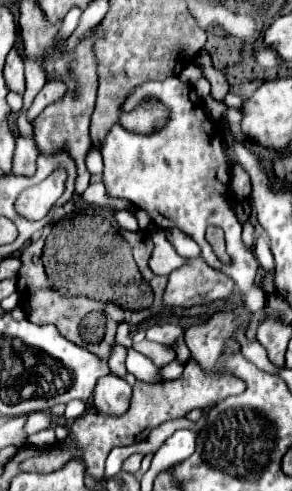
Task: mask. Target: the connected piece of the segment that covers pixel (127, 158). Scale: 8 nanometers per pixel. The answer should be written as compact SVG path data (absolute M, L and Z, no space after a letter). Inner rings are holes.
M179 77L147 81L135 87L121 105L121 111L133 111L135 105L149 95L161 99L167 105L169 121L165 129L151 135L129 133L119 123L111 127L101 147L105 165L103 183L107 193L111 197L127 199L133 207L147 211L159 229L179 227L183 233L191 235L201 247L201 257L205 263L233 279L235 287L245 297L245 307L253 313L263 309L265 293L263 289L255 287L259 261L253 251L245 247L241 239L241 223L237 221L231 201L227 199L229 165L225 165L223 141L217 139L221 137L217 123L205 115L203 103L195 95L195 89L189 83L183 83ZM209 225L217 225L225 231L227 253L233 261L231 265L223 265L219 259L215 259L211 245L205 241L205 229Z

